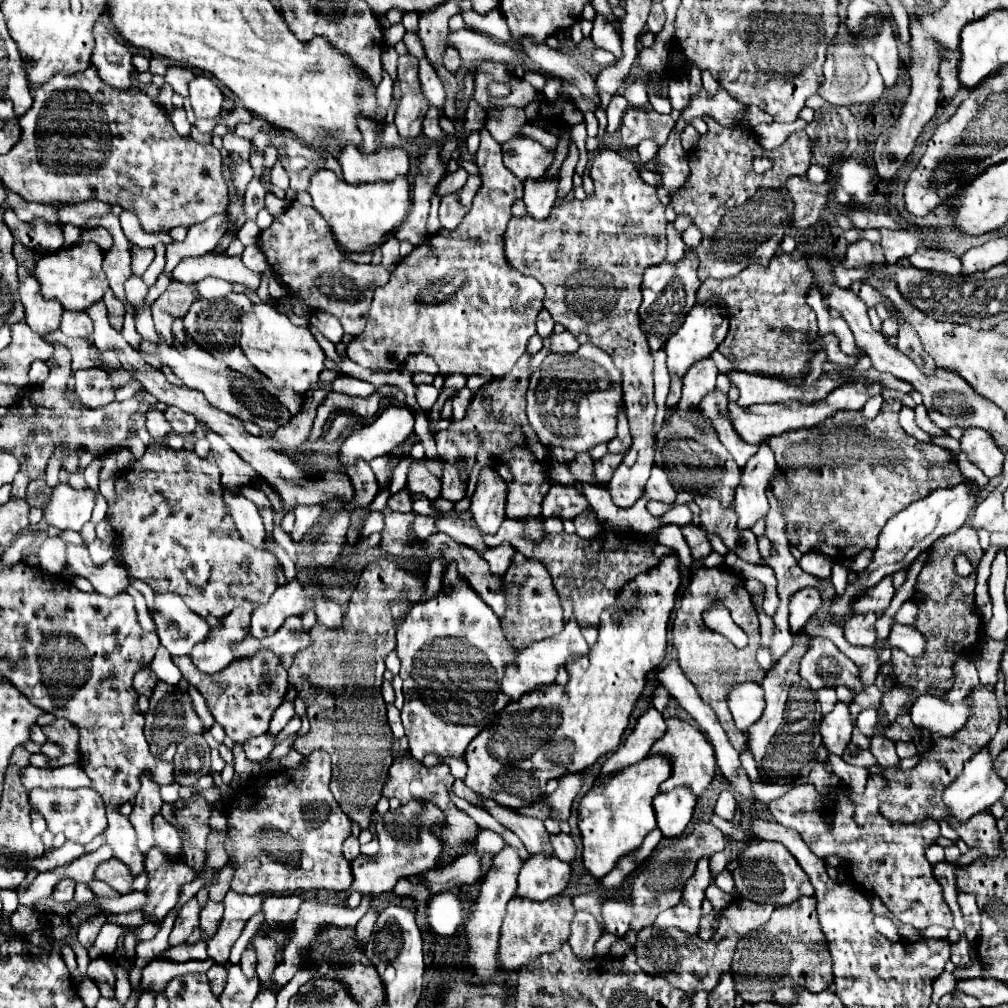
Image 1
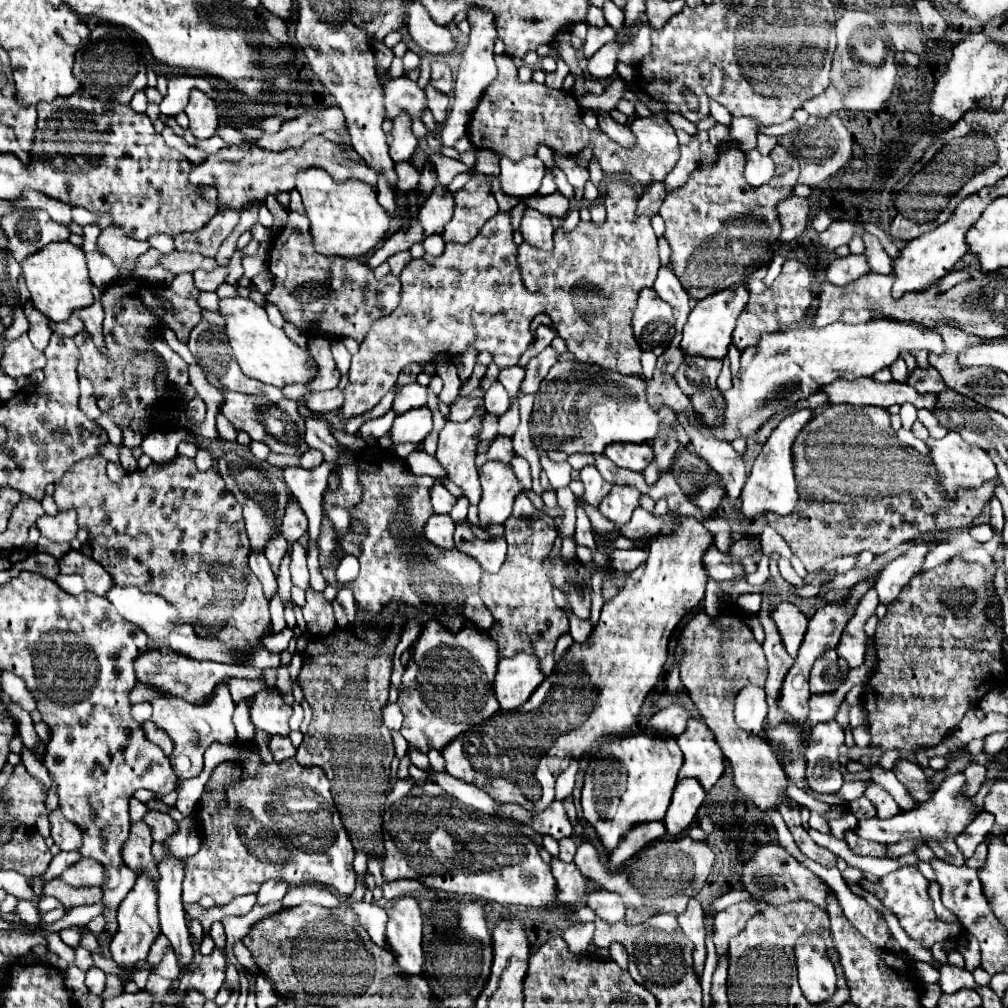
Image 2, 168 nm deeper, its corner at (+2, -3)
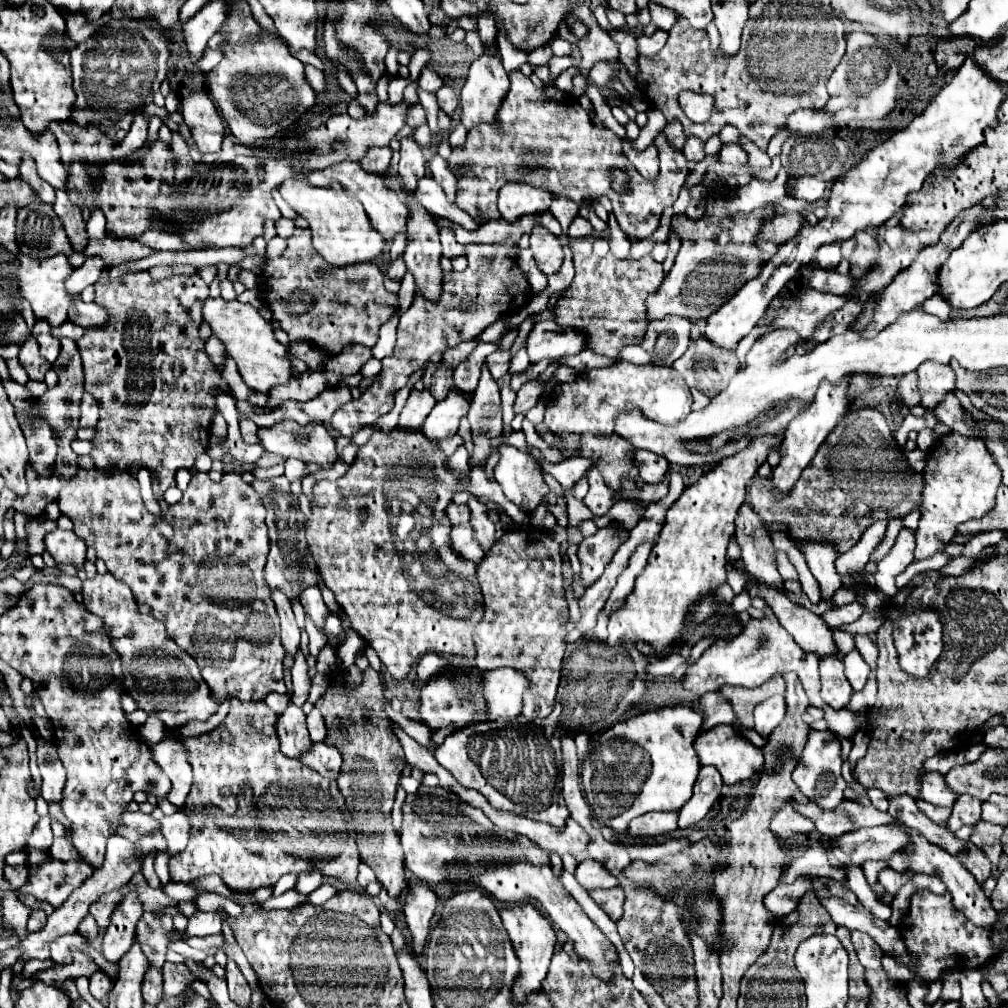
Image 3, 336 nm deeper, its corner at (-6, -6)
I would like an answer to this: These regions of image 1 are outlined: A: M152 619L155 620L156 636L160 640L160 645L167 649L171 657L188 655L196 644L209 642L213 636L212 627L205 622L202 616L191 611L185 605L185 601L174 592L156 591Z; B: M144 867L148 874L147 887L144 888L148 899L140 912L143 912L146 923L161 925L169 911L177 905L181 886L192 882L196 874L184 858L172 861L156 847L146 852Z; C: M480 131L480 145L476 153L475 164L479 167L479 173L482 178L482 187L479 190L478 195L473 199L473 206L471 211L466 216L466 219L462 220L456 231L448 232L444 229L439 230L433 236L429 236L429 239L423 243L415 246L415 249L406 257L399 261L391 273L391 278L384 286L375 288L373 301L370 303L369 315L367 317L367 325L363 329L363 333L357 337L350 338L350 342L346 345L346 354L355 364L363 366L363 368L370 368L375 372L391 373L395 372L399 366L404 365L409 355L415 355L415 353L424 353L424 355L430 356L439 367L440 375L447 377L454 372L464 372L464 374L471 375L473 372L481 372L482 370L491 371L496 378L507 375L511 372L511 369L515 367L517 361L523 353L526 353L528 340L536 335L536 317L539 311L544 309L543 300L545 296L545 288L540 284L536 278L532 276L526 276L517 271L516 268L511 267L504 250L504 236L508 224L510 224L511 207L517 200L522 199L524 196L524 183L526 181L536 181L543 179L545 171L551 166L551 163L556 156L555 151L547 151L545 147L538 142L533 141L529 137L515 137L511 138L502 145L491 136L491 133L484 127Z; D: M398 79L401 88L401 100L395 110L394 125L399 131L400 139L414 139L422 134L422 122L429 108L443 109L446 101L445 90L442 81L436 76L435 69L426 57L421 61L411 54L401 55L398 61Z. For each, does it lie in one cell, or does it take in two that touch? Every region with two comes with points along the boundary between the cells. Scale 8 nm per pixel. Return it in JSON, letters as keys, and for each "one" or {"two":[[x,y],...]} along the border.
{"A":"one","B":"one","C":{"two":[[502,145],[502,162],[523,183]]},"D":{"two":[[420,61],[417,65],[417,76],[423,97],[429,107]]}}

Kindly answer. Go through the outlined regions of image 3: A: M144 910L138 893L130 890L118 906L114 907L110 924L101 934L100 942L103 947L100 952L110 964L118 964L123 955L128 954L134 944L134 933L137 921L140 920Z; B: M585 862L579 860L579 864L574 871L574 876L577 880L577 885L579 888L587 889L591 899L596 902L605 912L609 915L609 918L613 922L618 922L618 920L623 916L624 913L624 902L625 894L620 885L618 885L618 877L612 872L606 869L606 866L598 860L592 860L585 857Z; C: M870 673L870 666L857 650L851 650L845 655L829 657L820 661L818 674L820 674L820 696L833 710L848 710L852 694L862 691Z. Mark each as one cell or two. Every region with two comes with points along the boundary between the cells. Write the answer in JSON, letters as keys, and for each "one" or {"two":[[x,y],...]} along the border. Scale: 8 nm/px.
{"A":"one","B":{"two":[[617,885],[607,888],[594,888],[588,891]]},"C":{"two":[[841,657],[844,675],[854,691]]}}

